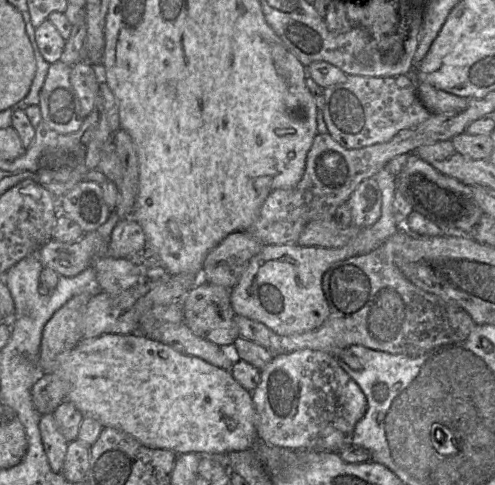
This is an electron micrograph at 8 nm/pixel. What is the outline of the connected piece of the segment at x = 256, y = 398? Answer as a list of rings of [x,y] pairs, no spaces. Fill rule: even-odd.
[[[311,349],[285,352],[274,356],[260,373],[260,383],[252,392],[258,439],[271,446],[289,450],[335,453],[352,445],[354,429],[366,412],[367,400],[357,383],[340,367],[337,357]]]

